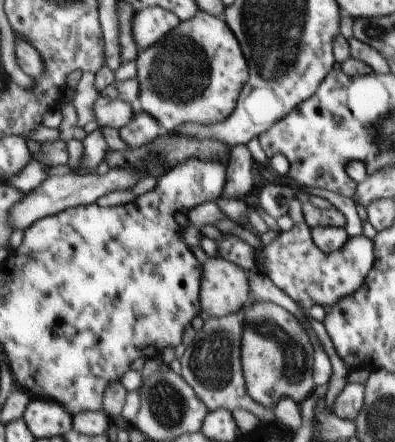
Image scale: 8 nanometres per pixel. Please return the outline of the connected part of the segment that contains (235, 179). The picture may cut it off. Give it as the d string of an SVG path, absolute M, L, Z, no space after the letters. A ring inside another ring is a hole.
M235 145L231 148L222 196L226 199L240 199L255 189L252 175L254 172L254 158L251 156L247 145Z

